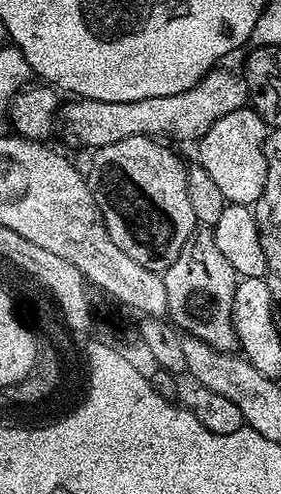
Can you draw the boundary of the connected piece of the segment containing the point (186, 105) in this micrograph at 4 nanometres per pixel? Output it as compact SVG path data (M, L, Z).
M235 49L226 54L194 87L178 95L162 95L154 99L142 99L130 103L106 103L102 99L68 99L58 113L58 121L64 125L64 133L72 141L95 151L104 145L118 143L127 137L150 136L160 139L173 137L176 141L199 142L200 138L230 111L238 111L249 104L248 84L244 74L246 53Z

